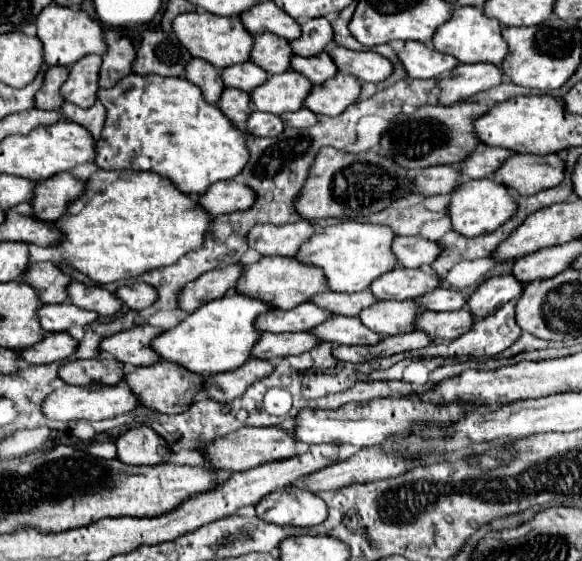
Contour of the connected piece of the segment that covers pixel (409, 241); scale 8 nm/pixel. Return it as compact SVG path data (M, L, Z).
M398 236L392 250L402 268L422 268L430 266L430 262L436 260L436 254L440 254L444 248L438 242L422 236Z

